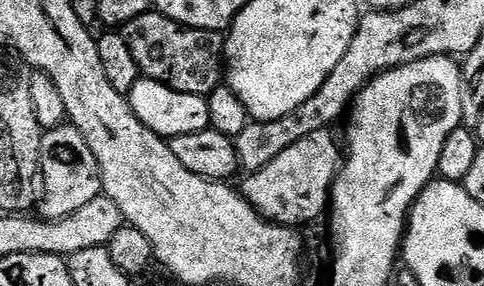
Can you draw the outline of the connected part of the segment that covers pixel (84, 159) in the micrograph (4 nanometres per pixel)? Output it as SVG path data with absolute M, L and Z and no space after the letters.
M44 72L32 73L32 101L34 102L34 114L38 118L41 129L47 130L40 137L40 179L42 181L42 195L38 200L38 212L45 220L61 220L72 216L74 210L82 210L86 202L94 202L96 196L101 195L100 167L91 152L90 146L86 146L86 138L82 138L80 131L72 127L66 120L66 102L62 102L62 94L58 94L58 86Z

